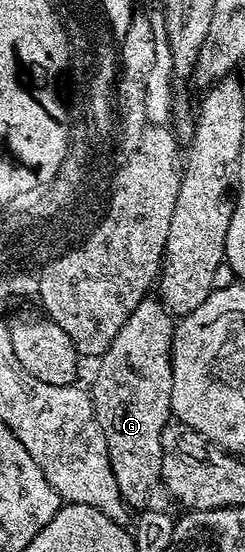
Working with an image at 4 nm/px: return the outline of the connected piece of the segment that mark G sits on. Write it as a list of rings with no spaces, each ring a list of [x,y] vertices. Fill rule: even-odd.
[[[147,297],[137,305],[134,313],[130,313],[130,317],[126,317],[126,325],[122,325],[122,329],[118,329],[118,337],[114,337],[114,341],[110,341],[110,349],[106,349],[104,354],[99,356],[96,367],[96,376],[92,379],[92,387],[90,386],[90,394],[92,396],[92,408],[96,414],[98,425],[102,429],[102,437],[106,437],[106,449],[110,457],[110,469],[114,473],[114,481],[118,481],[118,489],[122,493],[125,504],[132,509],[144,509],[149,506],[148,498],[152,495],[155,487],[161,486],[160,474],[162,473],[162,433],[166,429],[166,425],[173,418],[172,413],[172,338],[176,335],[176,323],[174,316],[159,298]]]

